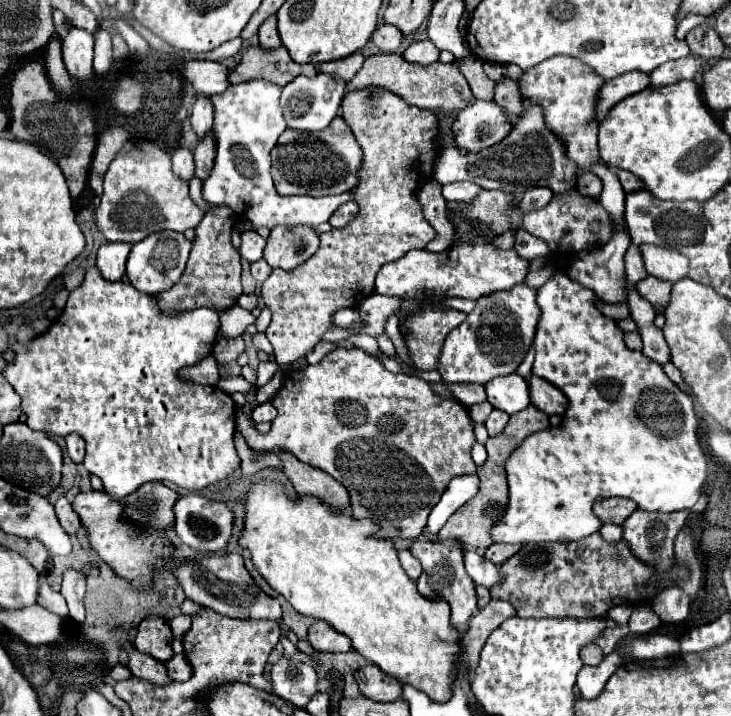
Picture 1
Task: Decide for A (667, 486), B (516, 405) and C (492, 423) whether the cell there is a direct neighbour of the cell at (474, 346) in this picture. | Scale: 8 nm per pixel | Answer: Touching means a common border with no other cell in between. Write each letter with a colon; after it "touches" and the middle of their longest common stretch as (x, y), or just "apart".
A: touches (539, 315)
B: touches (499, 376)
C: apart

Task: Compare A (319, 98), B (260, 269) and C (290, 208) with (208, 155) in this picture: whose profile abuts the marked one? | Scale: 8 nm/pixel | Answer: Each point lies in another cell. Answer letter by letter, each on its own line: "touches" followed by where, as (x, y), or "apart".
A: apart
B: apart
C: touches (214, 157)

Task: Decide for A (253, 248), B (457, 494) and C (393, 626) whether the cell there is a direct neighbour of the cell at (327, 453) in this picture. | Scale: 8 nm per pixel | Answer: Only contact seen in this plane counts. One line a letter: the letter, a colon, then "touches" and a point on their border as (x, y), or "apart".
A: apart
B: touches (442, 495)
C: touches (375, 525)

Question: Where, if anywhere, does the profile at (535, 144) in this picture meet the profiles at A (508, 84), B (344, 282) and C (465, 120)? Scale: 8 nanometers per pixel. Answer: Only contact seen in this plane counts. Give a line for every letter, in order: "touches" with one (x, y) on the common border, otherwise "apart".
A: touches (522, 108)
B: touches (434, 163)
C: touches (488, 147)

